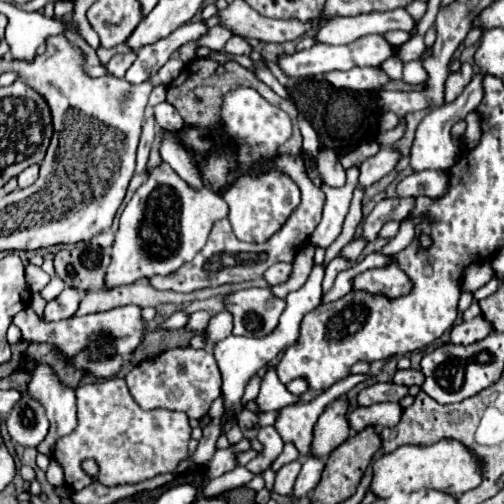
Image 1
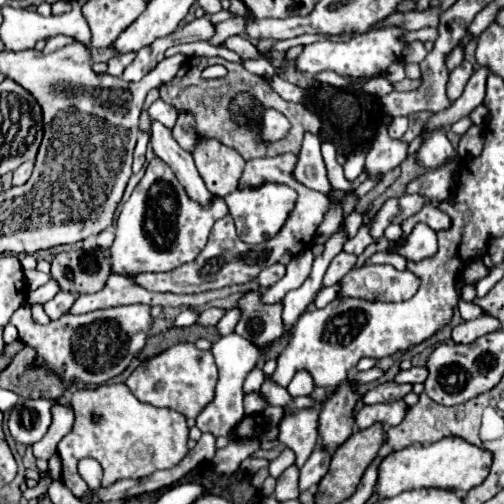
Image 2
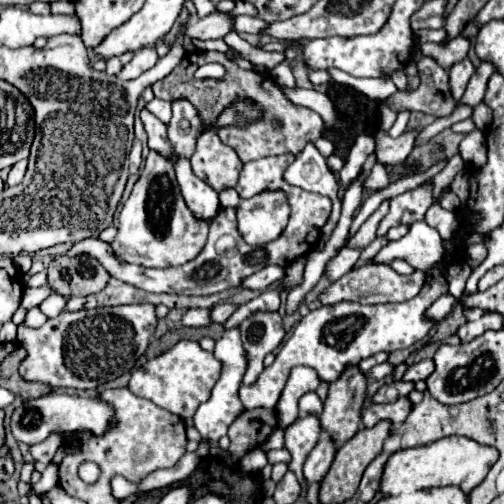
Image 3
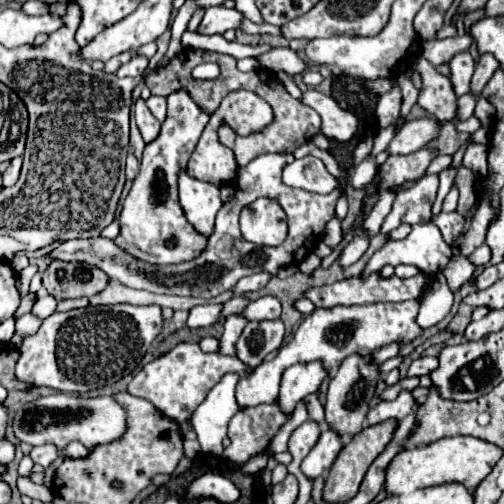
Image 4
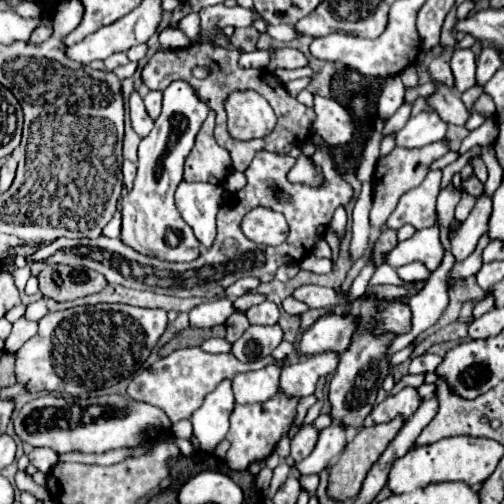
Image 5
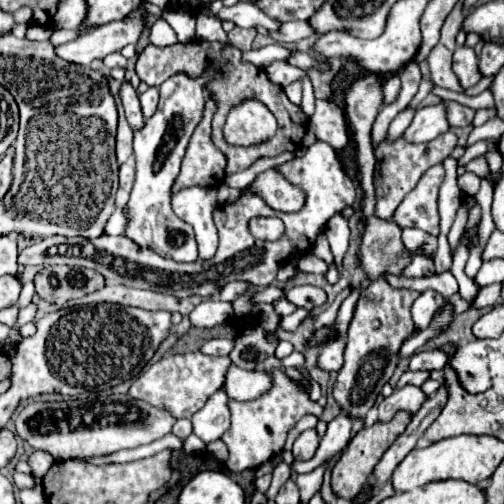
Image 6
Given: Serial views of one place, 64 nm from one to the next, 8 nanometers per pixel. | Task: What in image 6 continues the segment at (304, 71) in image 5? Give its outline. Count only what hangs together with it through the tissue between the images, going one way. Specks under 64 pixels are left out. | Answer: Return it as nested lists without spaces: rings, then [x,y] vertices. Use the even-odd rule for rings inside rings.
[[[274,62],[274,64],[270,64],[270,66],[266,68],[266,72],[268,72],[270,80],[272,80],[274,84],[280,84],[280,86],[288,86],[290,82],[302,80],[302,78],[306,76],[304,70],[300,70],[300,68],[296,68],[296,66],[290,66],[288,62]]]

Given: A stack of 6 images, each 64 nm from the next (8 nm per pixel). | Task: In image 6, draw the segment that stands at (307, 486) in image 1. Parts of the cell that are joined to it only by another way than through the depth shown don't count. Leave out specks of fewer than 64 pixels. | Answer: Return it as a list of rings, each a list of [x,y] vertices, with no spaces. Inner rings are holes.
[[[338,414],[332,422],[328,422],[328,430],[320,438],[320,446],[318,446],[316,454],[310,460],[292,462],[292,470],[298,474],[306,474],[306,472],[312,472],[318,466],[326,464],[330,458],[334,458],[338,452],[342,452],[346,448],[346,444],[350,442],[350,428],[352,428],[352,420],[348,420],[348,416],[344,416],[344,414]]]

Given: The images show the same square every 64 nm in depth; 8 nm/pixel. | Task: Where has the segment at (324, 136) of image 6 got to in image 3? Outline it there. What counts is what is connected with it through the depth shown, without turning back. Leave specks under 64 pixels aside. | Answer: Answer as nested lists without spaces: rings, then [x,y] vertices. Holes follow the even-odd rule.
[[[280,86],[278,88],[284,92],[284,96],[300,106],[308,106],[310,110],[318,112],[326,124],[326,128],[332,128],[332,124],[340,124],[340,116],[336,116],[336,108],[330,102],[330,98],[326,94],[320,94],[316,90],[304,90],[304,88],[288,88],[288,86]]]

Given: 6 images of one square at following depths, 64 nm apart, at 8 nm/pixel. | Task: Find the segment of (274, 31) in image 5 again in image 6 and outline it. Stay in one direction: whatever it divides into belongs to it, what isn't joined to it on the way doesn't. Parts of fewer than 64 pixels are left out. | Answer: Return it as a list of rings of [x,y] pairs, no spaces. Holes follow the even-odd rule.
[[[284,22],[280,26],[280,30],[270,32],[270,36],[276,42],[282,42],[282,44],[286,44],[286,42],[298,42],[298,40],[310,36],[310,34],[314,34],[314,32],[312,32],[312,28],[308,28],[308,22]]]

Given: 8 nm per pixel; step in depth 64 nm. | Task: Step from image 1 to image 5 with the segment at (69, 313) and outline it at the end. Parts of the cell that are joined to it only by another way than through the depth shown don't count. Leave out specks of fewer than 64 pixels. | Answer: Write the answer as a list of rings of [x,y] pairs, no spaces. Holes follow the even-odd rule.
[[[42,298],[42,300],[38,300],[38,302],[28,304],[28,310],[26,310],[24,316],[26,316],[28,320],[42,320],[46,314],[48,314],[48,306],[46,306],[46,300]]]

